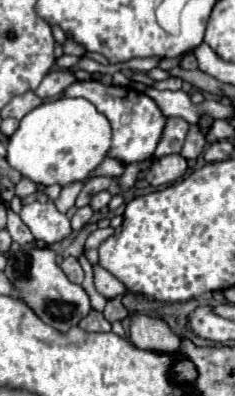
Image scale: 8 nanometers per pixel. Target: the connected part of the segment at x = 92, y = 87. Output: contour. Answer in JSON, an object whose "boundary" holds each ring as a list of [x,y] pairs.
{"boundary":[[[95,79],[75,81],[71,87],[67,87],[65,95],[67,97],[85,97],[109,119],[111,129],[113,129],[113,145],[111,145],[109,157],[121,159],[127,165],[153,157],[155,145],[165,127],[165,117],[151,97],[147,97],[145,93],[135,91],[131,87],[103,85],[101,81],[95,81]]]}

